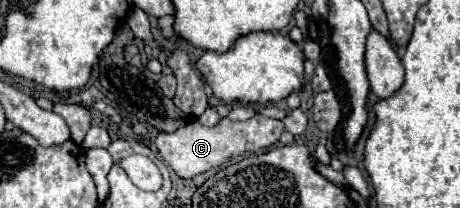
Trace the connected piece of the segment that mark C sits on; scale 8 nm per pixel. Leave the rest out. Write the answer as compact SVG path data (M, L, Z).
M255 113L247 121L231 121L225 117L217 127L203 127L197 121L189 121L185 127L175 133L159 133L157 135L157 151L163 161L181 177L191 179L199 173L205 173L213 167L219 167L243 153L253 153L259 149L267 149L279 141L283 133L283 123L277 119L269 119L261 113Z

